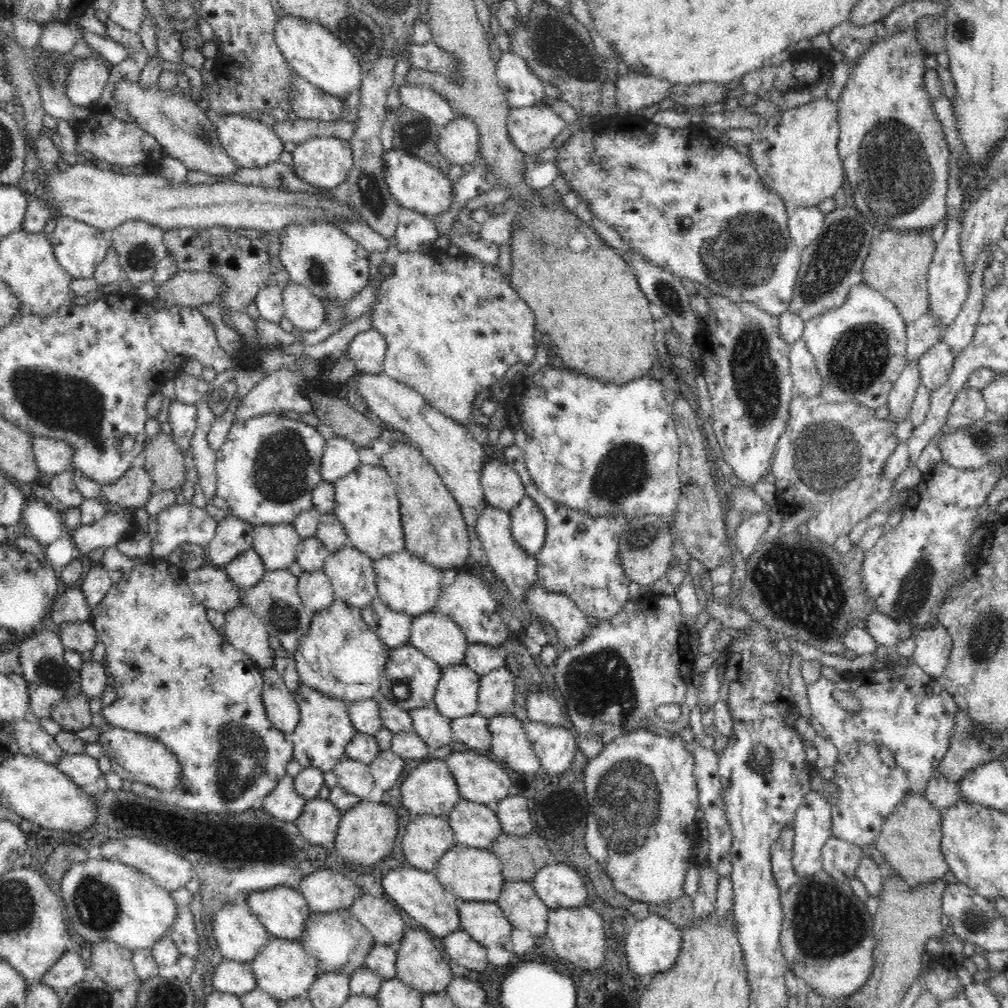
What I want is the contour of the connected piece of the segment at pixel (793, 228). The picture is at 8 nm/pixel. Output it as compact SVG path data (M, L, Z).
M818 206L797 208L788 217L790 236L800 251L823 231L825 216Z

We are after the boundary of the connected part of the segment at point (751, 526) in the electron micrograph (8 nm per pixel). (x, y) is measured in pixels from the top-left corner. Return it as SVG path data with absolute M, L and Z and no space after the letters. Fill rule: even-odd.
M768 511L758 515L751 515L738 524L734 542L744 559L749 560L750 556L758 550L759 540L770 524L771 512Z

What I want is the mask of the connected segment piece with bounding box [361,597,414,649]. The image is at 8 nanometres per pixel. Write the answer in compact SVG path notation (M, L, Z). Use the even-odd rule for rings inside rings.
M376 597L367 607L361 609L365 624L375 631L380 640L391 649L409 642L414 618L406 613L394 612Z

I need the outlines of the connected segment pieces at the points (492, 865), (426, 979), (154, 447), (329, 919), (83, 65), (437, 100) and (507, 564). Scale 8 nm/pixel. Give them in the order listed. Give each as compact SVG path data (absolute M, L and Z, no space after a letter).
M454 842L434 868L438 882L457 898L467 901L496 902L505 878L503 862L488 849L469 847Z
M406 928L397 951L396 979L425 995L446 993L446 988L450 986L453 978L449 962L444 960L428 931Z
M159 432L145 440L143 452L144 468L152 478L153 490L172 490L181 495L187 475L184 468L186 453L179 449L173 437Z
M336 909L327 913L311 913L306 919L302 936L296 940L315 962L317 975L341 973L349 978L352 972L365 966L366 955L375 943L373 934L349 909Z
M99 54L76 59L68 76L66 95L78 108L88 108L101 98L110 75L108 62Z
M420 85L400 86L399 99L406 108L428 116L439 129L456 118L449 101L430 88Z
M486 504L486 508L480 512L476 520L476 532L484 546L488 557L487 566L490 568L492 579L498 584L505 584L509 590L509 596L515 600L524 600L528 586L536 586L538 580L538 561L536 556L528 555L513 539L512 520L510 514Z

